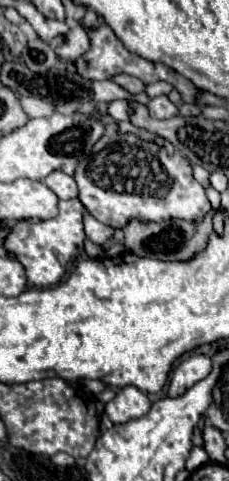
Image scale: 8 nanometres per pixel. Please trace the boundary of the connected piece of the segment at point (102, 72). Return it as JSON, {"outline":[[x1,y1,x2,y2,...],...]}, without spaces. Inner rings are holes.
{"outline":[[101,16,97,18,97,26,87,26,83,20,79,20,79,24,87,30,89,40,91,40,91,48,89,48,83,56,79,56,79,58,75,60,77,72,79,72,83,78,95,82,95,80,109,80,109,78,117,76,117,74,129,74,129,76,139,78,143,84,151,84,151,82,165,80,165,82,169,82,169,84,175,86,175,90,181,94,181,100,183,100,183,102,187,102,187,104,199,104,201,90,199,90,191,80,187,80,185,76,177,74,173,68,169,68,169,66,165,66,165,64,161,64,161,62,151,62,151,60,145,60,145,58,129,52,129,50,123,46,123,42,115,36,115,32,105,24,105,20,103,20]]}

